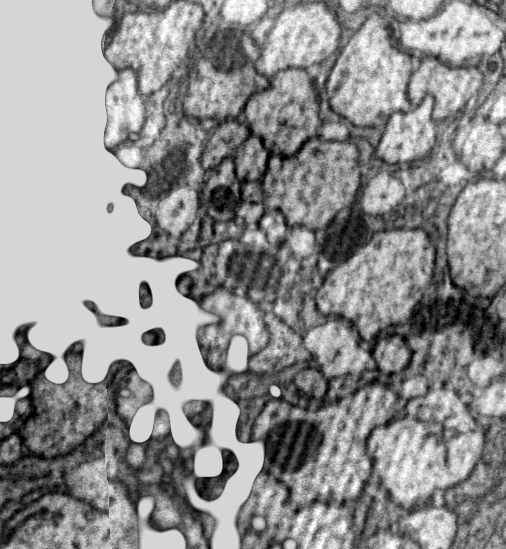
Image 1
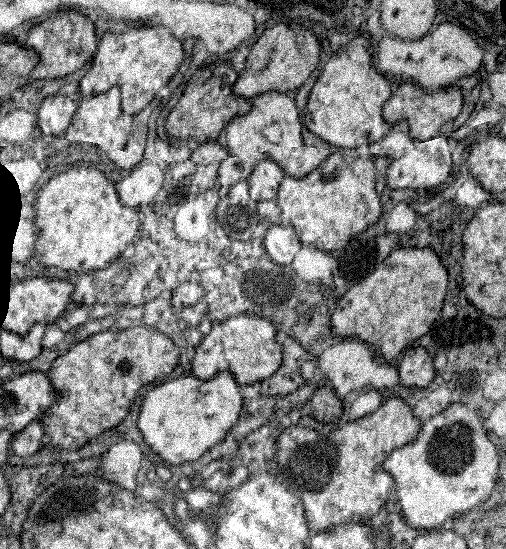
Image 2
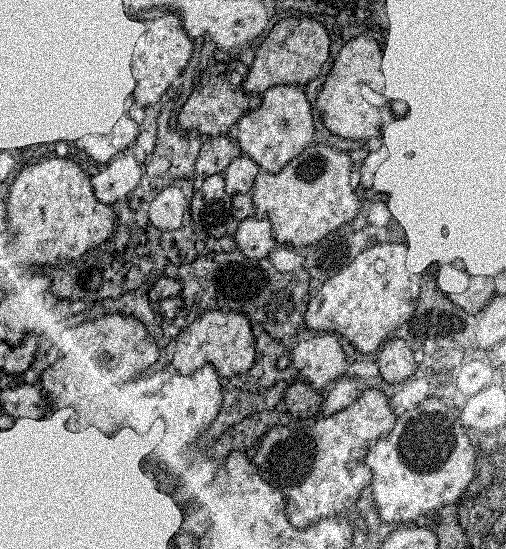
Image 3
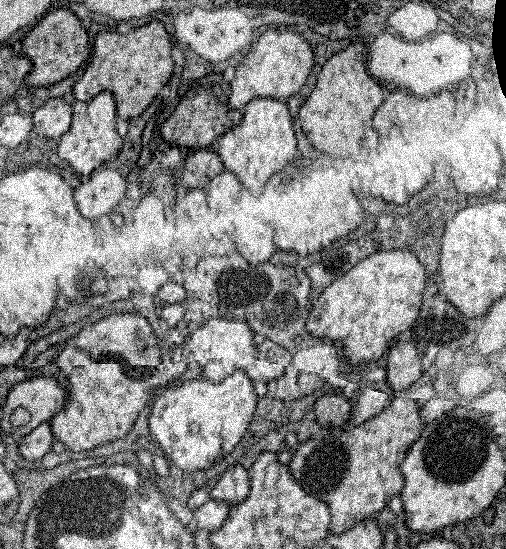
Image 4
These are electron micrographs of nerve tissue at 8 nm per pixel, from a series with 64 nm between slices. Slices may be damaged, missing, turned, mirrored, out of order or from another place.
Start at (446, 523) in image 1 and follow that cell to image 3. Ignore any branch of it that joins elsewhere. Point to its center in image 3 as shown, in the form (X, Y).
(408, 547)

